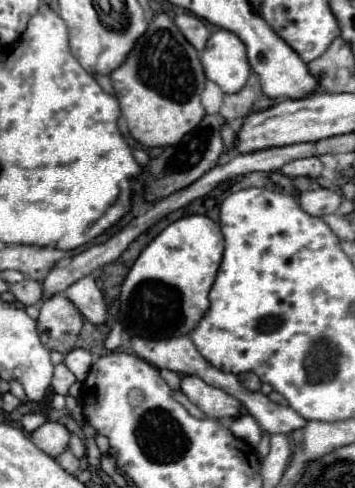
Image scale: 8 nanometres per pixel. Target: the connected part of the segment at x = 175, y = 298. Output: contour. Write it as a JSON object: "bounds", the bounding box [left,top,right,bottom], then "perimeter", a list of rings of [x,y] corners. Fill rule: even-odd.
{"bounds":[119,214,223,340],"perimeter":[[[191,214],[175,220],[169,224],[135,260],[129,274],[125,276],[121,284],[119,294],[119,322],[123,324],[125,338],[145,338],[145,340],[167,340],[169,338],[169,318],[171,318],[171,338],[189,336],[205,312],[209,310],[209,290],[213,286],[213,280],[217,276],[221,256],[223,256],[223,234],[217,222],[213,222],[207,216]]]}

